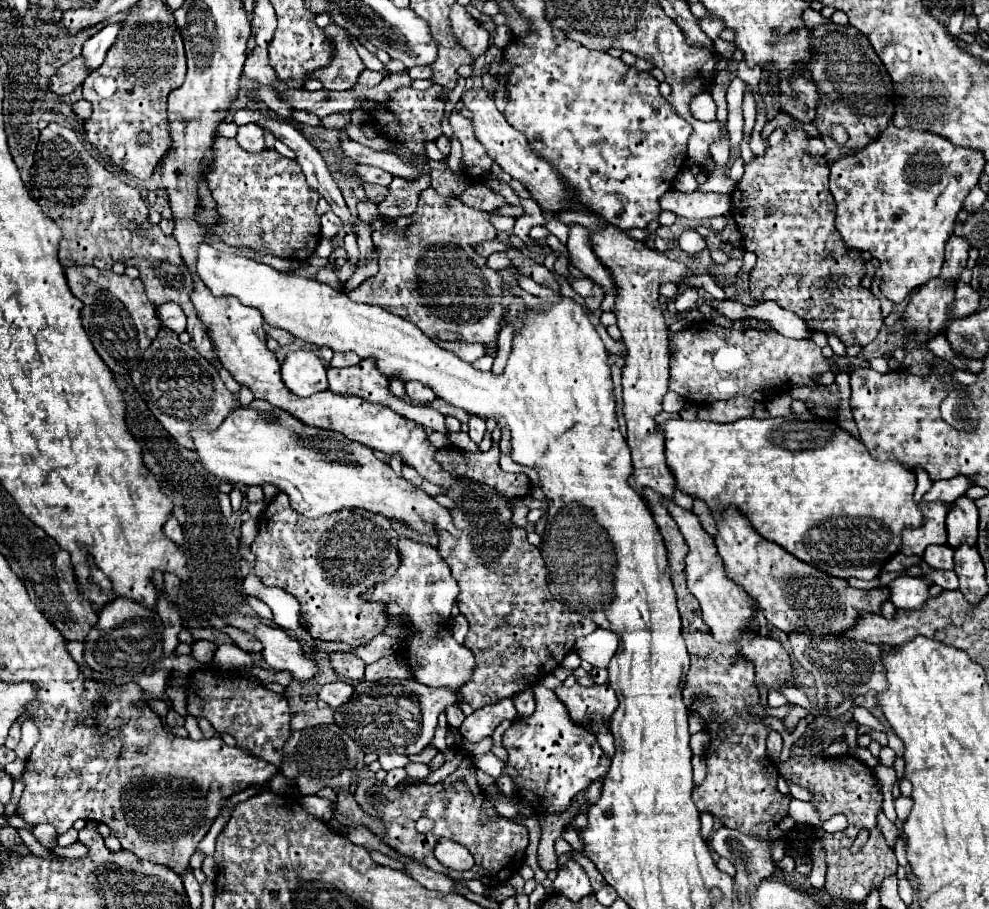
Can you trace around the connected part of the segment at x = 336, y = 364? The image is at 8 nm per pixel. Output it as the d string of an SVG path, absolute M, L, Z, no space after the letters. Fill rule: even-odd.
M346 352L346 354L334 354L330 366L332 368L348 368L348 366L354 366L354 352Z

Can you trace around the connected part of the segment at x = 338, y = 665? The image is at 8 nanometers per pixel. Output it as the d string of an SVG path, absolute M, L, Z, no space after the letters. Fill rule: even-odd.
M332 652L330 662L336 674L342 678L360 680L364 676L364 662L354 652Z

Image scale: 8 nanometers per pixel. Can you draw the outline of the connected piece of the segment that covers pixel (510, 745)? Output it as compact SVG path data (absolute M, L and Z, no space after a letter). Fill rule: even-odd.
M536 684L536 710L526 718L518 718L504 732L502 746L508 752L504 774L508 774L522 796L534 808L534 814L562 814L578 794L584 794L592 782L604 778L610 758L604 754L596 738L572 724L572 718L556 694L542 684ZM516 724L516 726L514 726Z

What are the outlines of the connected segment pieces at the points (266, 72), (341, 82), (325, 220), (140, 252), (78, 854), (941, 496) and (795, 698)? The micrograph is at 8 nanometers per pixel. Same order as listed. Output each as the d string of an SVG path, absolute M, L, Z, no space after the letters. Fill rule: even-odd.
M258 46L248 54L248 60L246 60L246 66L244 66L244 76L254 80L254 82L260 82L260 84L274 88L276 73L268 62L268 50L266 48Z
M328 26L326 32L334 44L334 60L328 68L312 72L308 78L318 78L326 90L350 90L366 66L342 28Z
M326 212L321 216L321 237L332 240L342 228L343 221L334 212Z
M48 124L40 132L28 186L32 198L36 198L44 214L50 216L64 234L58 250L64 268L68 268L70 264L112 268L114 262L138 266L140 280L146 286L148 298L156 306L168 300L180 304L180 308L188 316L186 332L192 336L190 344L206 360L210 360L212 344L192 306L192 278L180 258L178 244L174 236L164 236L160 226L148 222L150 210L136 188L124 184L120 178L100 166L82 146L76 132L60 124Z
M79 840L67 847L56 846L52 851L57 856L74 859L82 858L88 854L87 848Z
M956 476L956 480L940 480L940 482L932 482L932 488L924 494L926 502L932 500L942 500L946 504L952 504L958 498L958 490L956 486L970 486L970 482L964 476Z
M795 687L780 688L779 692L786 697L788 702L803 707L811 714L813 714L813 716L815 717L820 716L819 711L809 704L809 700L806 697L806 695L798 688Z

